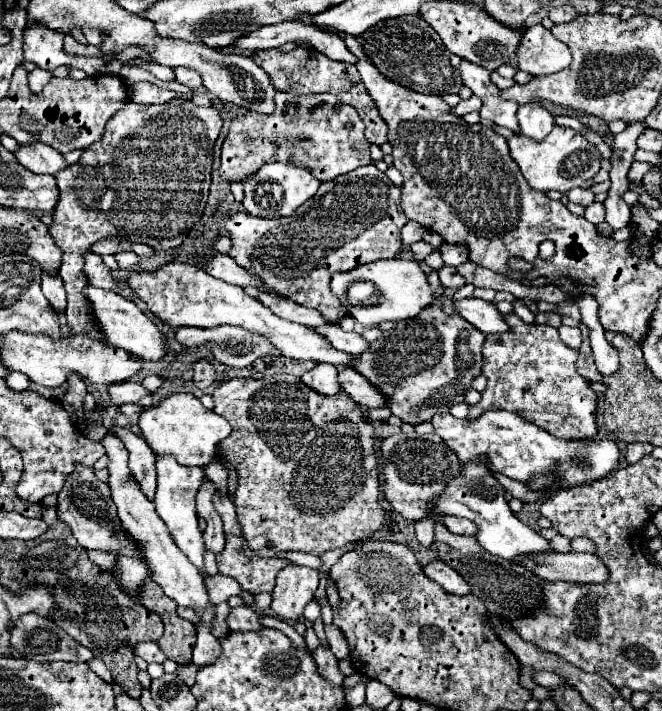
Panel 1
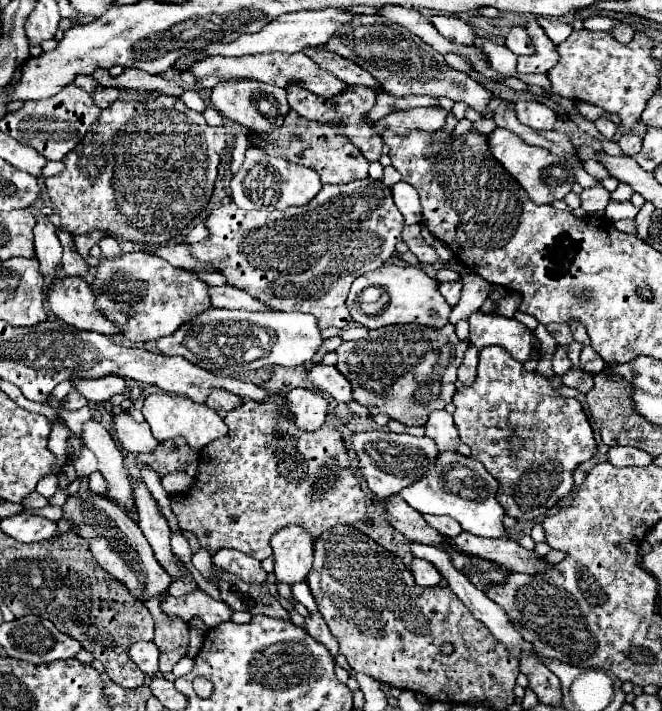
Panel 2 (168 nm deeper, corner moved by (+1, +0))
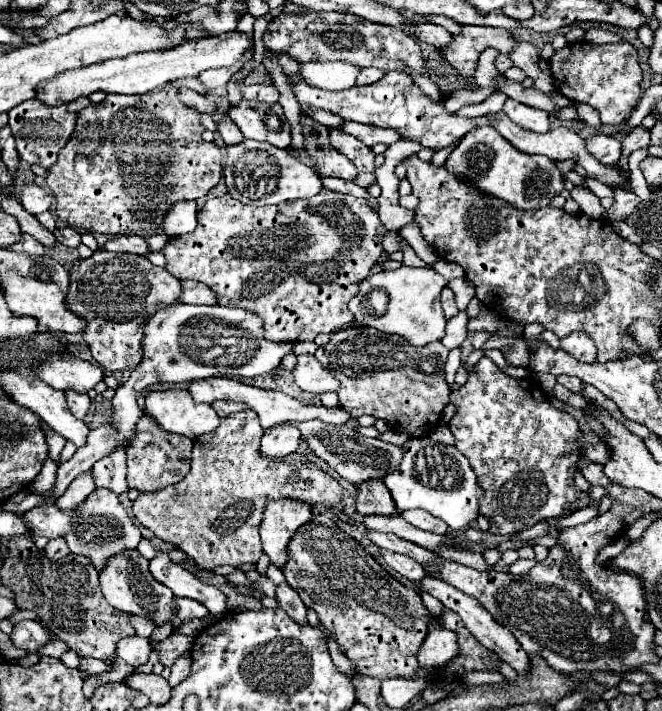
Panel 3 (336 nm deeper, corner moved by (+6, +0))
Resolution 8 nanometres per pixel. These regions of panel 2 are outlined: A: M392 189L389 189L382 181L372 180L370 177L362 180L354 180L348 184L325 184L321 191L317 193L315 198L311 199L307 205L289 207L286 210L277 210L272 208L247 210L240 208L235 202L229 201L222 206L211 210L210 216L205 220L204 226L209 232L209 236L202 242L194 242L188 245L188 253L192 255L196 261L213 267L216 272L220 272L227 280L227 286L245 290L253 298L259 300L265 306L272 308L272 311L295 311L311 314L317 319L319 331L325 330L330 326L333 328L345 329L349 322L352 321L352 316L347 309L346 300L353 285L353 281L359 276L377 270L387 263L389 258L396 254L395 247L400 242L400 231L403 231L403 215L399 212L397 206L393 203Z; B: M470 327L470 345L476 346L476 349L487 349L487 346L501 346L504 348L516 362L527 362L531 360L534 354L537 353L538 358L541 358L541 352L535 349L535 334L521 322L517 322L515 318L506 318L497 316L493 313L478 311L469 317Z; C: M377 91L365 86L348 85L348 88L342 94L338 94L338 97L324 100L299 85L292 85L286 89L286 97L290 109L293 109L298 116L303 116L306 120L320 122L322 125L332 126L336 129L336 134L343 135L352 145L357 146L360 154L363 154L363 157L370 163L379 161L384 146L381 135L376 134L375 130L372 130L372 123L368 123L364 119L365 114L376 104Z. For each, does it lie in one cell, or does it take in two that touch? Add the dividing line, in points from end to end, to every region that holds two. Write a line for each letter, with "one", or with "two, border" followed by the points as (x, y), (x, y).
A: one
B: one
C: one

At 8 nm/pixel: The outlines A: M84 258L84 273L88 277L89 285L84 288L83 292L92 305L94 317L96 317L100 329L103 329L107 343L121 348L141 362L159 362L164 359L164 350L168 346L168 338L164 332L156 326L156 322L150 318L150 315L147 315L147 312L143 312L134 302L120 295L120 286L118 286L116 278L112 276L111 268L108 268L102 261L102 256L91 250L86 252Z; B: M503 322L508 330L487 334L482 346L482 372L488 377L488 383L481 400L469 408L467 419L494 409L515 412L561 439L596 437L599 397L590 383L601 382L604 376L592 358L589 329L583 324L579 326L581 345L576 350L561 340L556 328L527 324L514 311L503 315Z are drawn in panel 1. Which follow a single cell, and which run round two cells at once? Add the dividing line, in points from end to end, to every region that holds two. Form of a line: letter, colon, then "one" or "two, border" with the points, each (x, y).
A: two, border (89, 285), (105, 288), (119, 295)
B: two, border (579, 350), (575, 361), (575, 368), (590, 382)

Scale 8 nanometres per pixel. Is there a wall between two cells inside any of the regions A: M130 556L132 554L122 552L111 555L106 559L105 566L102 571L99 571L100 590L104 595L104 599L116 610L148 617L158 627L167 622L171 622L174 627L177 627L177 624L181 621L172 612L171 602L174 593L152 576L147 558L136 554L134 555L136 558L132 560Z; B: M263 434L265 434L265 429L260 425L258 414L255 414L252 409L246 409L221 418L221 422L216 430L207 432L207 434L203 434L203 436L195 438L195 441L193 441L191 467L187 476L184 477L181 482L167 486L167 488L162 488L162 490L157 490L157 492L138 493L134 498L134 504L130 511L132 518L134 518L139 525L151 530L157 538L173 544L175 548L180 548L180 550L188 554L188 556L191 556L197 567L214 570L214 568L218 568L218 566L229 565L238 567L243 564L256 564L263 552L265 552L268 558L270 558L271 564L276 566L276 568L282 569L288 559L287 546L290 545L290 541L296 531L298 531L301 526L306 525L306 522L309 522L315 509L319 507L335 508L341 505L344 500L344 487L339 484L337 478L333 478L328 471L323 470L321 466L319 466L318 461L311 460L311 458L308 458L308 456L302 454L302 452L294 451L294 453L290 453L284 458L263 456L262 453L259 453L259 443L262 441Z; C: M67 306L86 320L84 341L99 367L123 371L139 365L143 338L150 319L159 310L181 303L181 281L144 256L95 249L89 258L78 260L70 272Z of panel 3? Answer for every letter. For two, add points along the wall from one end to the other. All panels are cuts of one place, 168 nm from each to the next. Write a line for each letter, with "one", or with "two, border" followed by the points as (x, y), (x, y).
A: one
B: two, border (313, 510), (294, 498), (270, 500), (262, 510), (258, 526), (263, 551)
C: one

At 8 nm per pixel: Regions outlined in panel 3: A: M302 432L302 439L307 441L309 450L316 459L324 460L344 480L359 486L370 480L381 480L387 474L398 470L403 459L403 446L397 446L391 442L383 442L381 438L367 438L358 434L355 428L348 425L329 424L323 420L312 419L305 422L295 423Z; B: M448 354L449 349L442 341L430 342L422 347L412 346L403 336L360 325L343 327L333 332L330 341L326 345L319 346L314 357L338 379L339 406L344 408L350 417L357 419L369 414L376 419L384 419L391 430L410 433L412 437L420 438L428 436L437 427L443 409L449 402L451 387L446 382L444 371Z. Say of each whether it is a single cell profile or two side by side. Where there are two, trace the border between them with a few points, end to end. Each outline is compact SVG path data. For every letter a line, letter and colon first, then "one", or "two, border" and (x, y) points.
A: one
B: one

